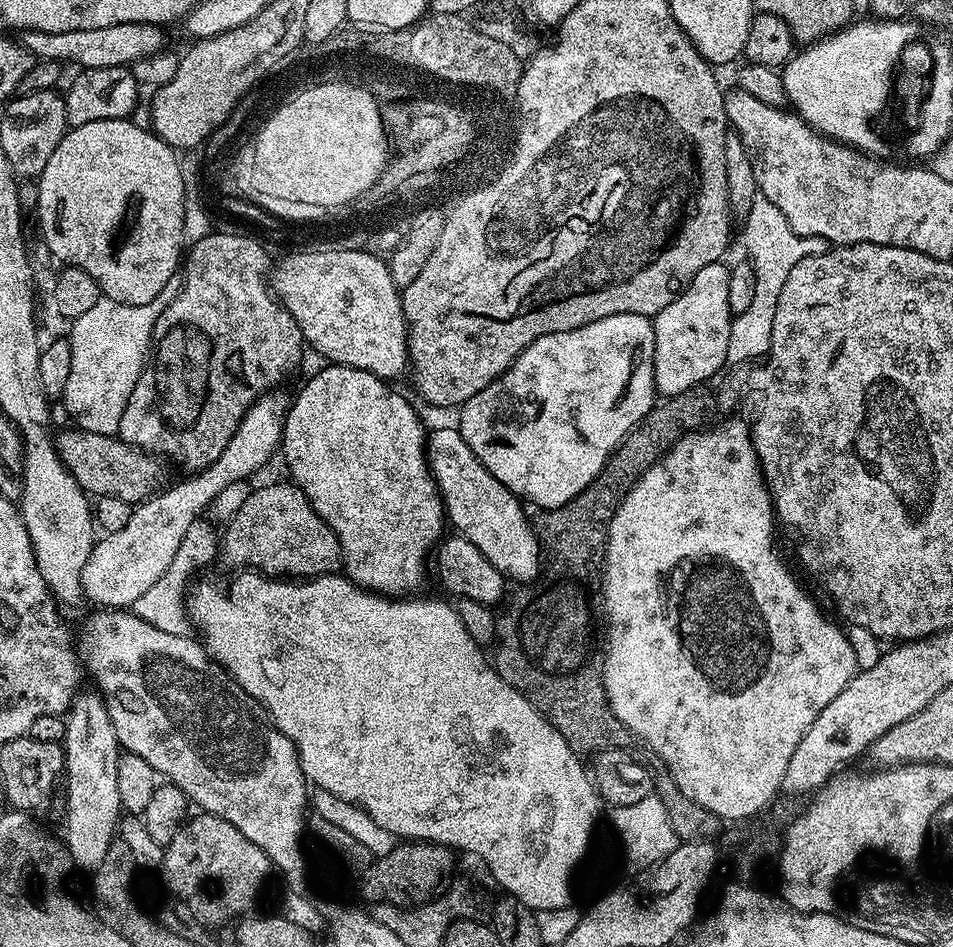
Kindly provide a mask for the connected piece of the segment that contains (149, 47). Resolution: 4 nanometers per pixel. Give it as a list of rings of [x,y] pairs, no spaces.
[[[119,24],[102,26],[98,30],[70,30],[69,32],[25,31],[22,43],[37,61],[73,60],[86,68],[123,68],[145,60],[147,56],[157,56],[165,51],[163,27],[154,24]]]

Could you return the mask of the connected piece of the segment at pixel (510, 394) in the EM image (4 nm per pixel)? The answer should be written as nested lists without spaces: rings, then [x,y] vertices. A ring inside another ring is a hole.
[[[614,314],[606,318],[598,318],[598,322],[578,326],[578,330],[546,334],[520,351],[520,357],[497,380],[490,382],[490,386],[486,386],[486,390],[474,394],[474,398],[467,400],[459,409],[458,427],[462,438],[466,442],[466,446],[470,446],[470,450],[474,450],[474,454],[480,459],[485,470],[494,474],[494,478],[498,478],[498,482],[505,484],[517,496],[525,501],[533,500],[538,506],[537,509],[540,510],[562,506],[566,502],[570,502],[582,490],[586,490],[586,486],[595,482],[596,477],[604,471],[604,465],[607,464],[609,456],[620,447],[628,433],[636,425],[641,424],[656,407],[658,393],[654,378],[655,349],[656,339],[652,329],[652,320],[642,314]]]

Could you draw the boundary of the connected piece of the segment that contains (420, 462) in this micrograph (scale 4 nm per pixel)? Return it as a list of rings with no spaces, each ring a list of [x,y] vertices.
[[[329,363],[328,368],[316,372],[300,388],[300,393],[294,396],[284,417],[284,439],[282,441],[282,456],[292,471],[291,479],[300,488],[308,501],[314,506],[316,513],[328,523],[330,530],[340,543],[342,568],[348,579],[353,580],[358,587],[377,594],[393,598],[412,594],[424,580],[424,559],[429,559],[430,549],[445,535],[446,513],[444,502],[440,499],[440,491],[436,489],[436,479],[428,468],[426,455],[426,428],[420,425],[420,416],[412,409],[412,404],[400,392],[391,388],[389,381],[383,376],[375,376],[361,368],[351,368],[345,364]]]

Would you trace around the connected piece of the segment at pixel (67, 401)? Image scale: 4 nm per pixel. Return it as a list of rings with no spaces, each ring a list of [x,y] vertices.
[[[179,275],[170,278],[162,290],[150,302],[142,306],[130,306],[129,304],[119,304],[113,300],[102,298],[98,303],[86,310],[78,319],[71,321],[72,336],[72,358],[70,360],[70,378],[66,378],[66,390],[62,397],[64,408],[73,416],[75,427],[94,434],[115,437],[120,431],[120,419],[126,410],[126,402],[130,402],[130,394],[138,382],[138,378],[143,374],[146,361],[150,356],[150,349],[154,341],[152,331],[166,306],[174,302],[176,295],[180,293],[182,280]]]

